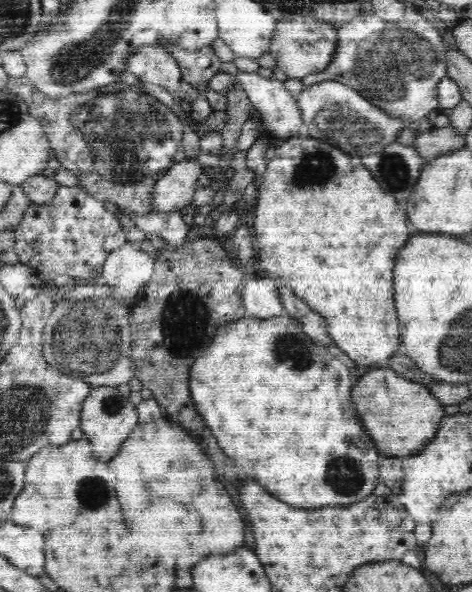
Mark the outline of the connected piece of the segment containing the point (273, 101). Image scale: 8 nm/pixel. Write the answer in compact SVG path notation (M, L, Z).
M240 70L235 78L255 107L258 119L260 119L261 130L265 132L266 136L281 143L303 133L304 124L300 109L298 109L298 100L291 96L286 83L279 82L273 76L266 79L257 73L248 74L248 72Z

